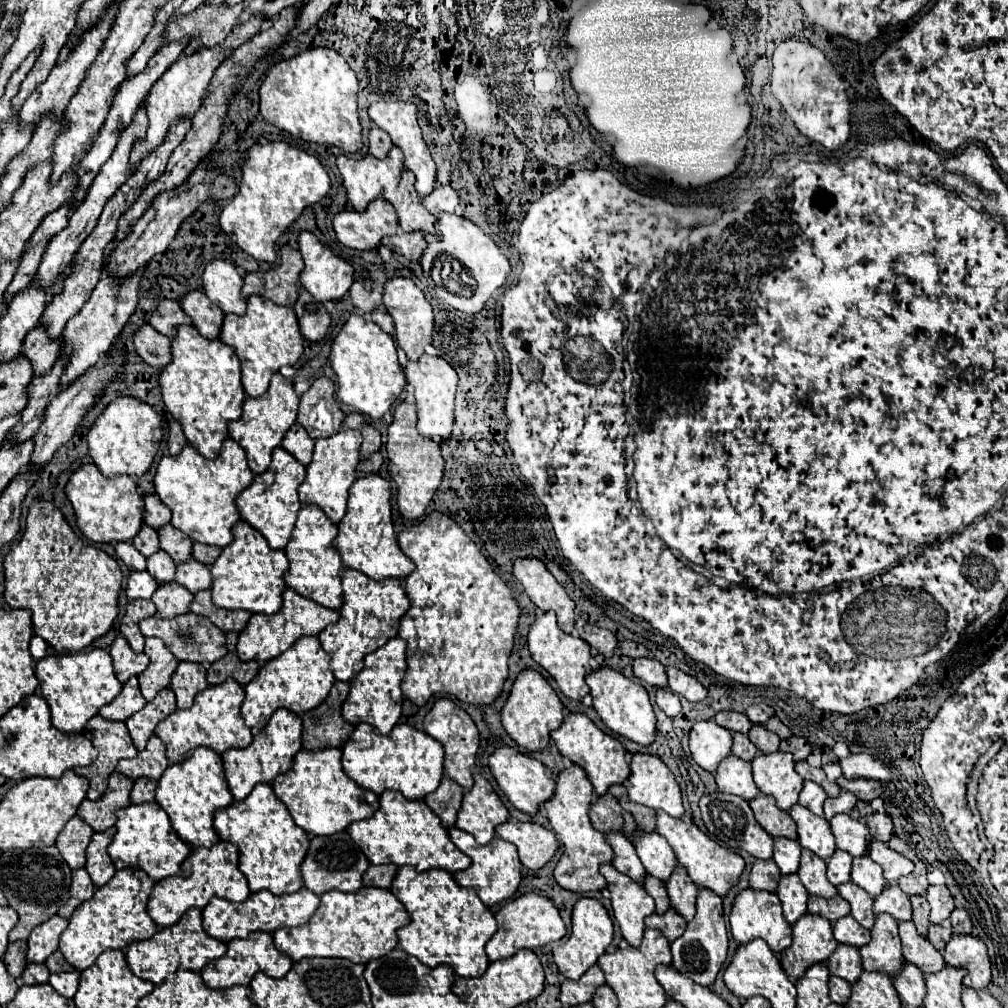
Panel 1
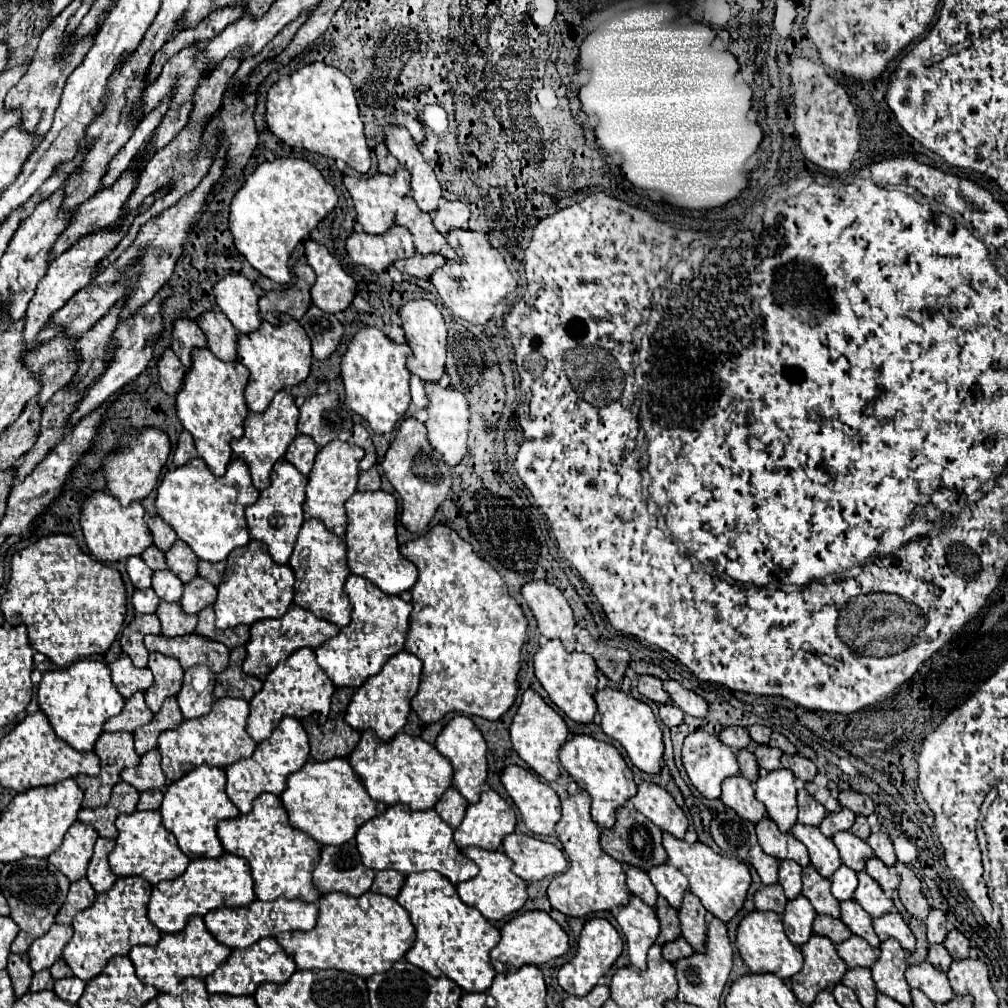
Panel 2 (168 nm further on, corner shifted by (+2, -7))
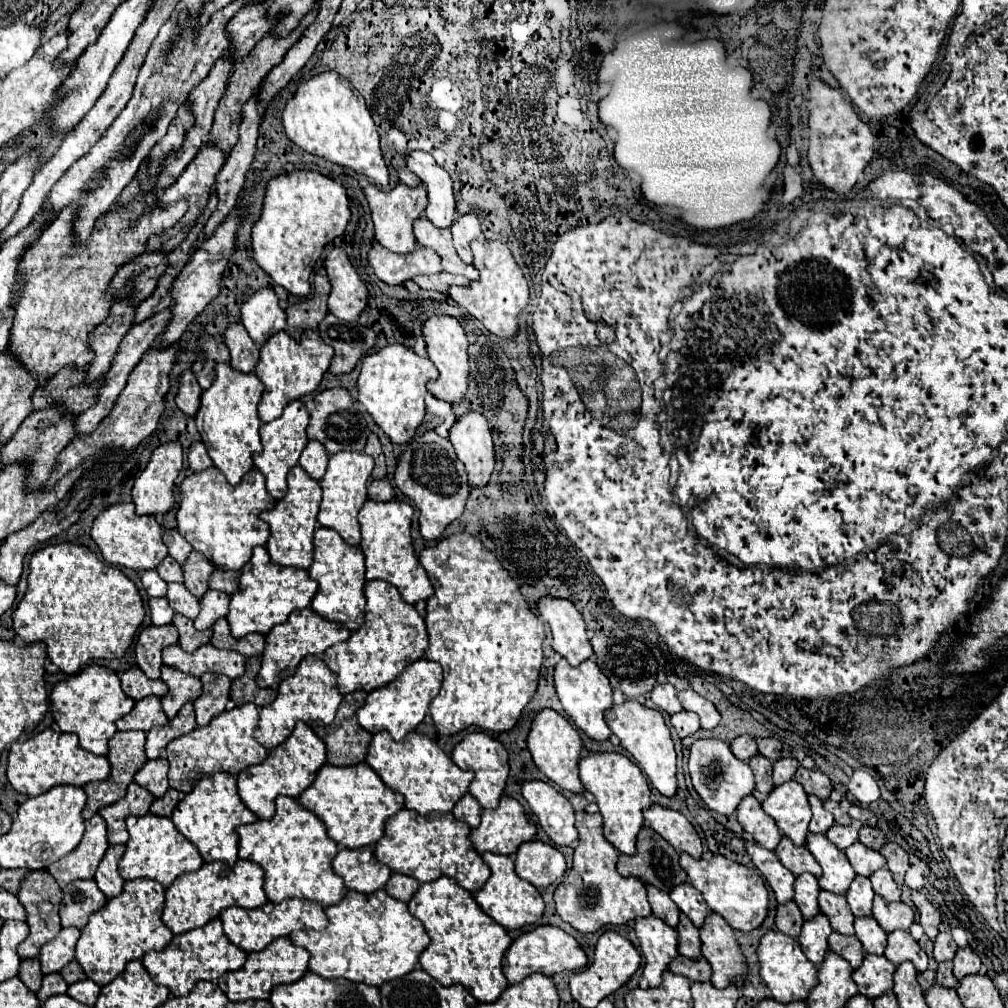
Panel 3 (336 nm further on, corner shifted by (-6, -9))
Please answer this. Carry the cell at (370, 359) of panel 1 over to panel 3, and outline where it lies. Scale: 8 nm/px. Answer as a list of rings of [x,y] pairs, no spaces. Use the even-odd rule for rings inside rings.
[[[388,344],[362,358],[358,376],[358,400],[366,406],[374,422],[390,436],[394,444],[408,442],[424,418],[426,382],[436,378],[438,370],[428,360],[402,344]]]

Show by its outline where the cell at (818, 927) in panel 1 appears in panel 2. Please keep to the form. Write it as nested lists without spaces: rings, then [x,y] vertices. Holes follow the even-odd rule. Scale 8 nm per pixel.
[[[812,934],[800,950],[804,956],[804,966],[796,976],[792,976],[790,988],[802,1004],[810,1006],[818,992],[840,984],[848,968],[844,960],[840,960],[832,940],[824,936]]]

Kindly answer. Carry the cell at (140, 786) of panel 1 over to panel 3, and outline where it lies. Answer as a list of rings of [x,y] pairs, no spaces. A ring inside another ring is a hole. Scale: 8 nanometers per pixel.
[[[168,788],[162,798],[156,798],[156,800],[152,802],[150,812],[156,814],[156,816],[170,816],[172,810],[176,808],[178,800],[180,800],[180,794],[178,794],[174,788]]]

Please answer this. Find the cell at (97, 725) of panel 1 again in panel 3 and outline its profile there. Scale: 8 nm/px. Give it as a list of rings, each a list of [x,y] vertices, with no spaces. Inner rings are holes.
[[[116,732],[110,742],[108,742],[108,762],[112,766],[112,772],[106,780],[102,782],[88,782],[84,784],[84,792],[88,794],[88,802],[86,802],[86,808],[82,812],[82,816],[88,820],[92,818],[102,806],[110,806],[114,802],[118,802],[120,798],[124,798],[126,794],[126,788],[128,784],[132,782],[134,774],[144,766],[144,762],[148,760],[146,754],[144,754],[144,740],[146,740],[146,734],[144,732]]]

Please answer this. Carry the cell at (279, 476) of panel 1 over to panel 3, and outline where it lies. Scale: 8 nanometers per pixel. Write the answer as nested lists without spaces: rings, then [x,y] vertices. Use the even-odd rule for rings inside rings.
[[[294,466],[288,472],[288,492],[282,500],[276,502],[272,510],[260,514],[260,518],[270,526],[270,538],[266,542],[266,550],[270,552],[272,562],[280,566],[306,568],[312,564],[312,534],[316,530],[316,514],[322,500],[322,490],[318,480],[310,478],[304,468]]]

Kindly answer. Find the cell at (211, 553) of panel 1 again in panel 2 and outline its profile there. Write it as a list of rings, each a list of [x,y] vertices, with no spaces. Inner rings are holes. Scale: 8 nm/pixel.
[[[200,560],[200,564],[198,564],[198,574],[204,578],[204,580],[208,580],[210,584],[220,584],[220,580],[222,580],[222,574],[224,574],[224,562],[204,562],[204,560]]]

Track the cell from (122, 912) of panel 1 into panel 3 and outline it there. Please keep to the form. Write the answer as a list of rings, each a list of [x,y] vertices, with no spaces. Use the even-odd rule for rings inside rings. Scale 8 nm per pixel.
[[[128,880],[120,896],[106,902],[96,914],[90,916],[82,928],[76,946],[76,960],[80,962],[86,978],[104,986],[112,982],[130,960],[142,958],[148,950],[164,950],[174,934],[160,920],[164,906],[164,888],[154,880]]]

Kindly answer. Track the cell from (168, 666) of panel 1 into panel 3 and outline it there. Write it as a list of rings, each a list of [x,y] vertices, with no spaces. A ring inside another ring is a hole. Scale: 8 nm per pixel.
[[[162,666],[160,678],[168,686],[168,694],[160,698],[162,710],[166,712],[168,718],[174,718],[184,702],[194,702],[200,696],[202,682],[196,676],[182,674],[178,668],[172,666]]]

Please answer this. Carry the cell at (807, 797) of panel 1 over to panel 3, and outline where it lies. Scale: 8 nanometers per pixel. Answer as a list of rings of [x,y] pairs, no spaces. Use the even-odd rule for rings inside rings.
[[[808,796],[810,800],[810,808],[812,808],[812,820],[810,820],[810,832],[820,832],[824,834],[832,824],[834,824],[834,816],[832,812],[828,812],[822,806],[822,800],[816,796]]]

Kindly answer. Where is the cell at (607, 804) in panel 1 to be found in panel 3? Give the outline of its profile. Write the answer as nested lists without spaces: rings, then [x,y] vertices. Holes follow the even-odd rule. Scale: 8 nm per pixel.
[[[644,826],[638,834],[636,854],[618,856],[618,872],[622,876],[636,876],[664,892],[670,892],[672,886],[686,880],[686,874],[678,864],[678,852],[650,826]]]

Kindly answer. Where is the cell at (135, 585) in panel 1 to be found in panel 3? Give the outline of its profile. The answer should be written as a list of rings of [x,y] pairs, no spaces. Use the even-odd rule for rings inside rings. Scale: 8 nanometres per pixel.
[[[150,598],[150,600],[148,600],[148,606],[150,606],[152,624],[164,626],[164,624],[170,624],[170,622],[172,622],[174,610],[170,608],[170,604],[168,604],[166,598]]]

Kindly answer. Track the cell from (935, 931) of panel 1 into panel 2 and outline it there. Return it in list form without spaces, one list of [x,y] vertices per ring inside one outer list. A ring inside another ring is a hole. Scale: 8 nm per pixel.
[[[936,944],[936,946],[930,946],[930,950],[928,950],[928,962],[940,972],[948,972],[952,958],[942,944]]]

